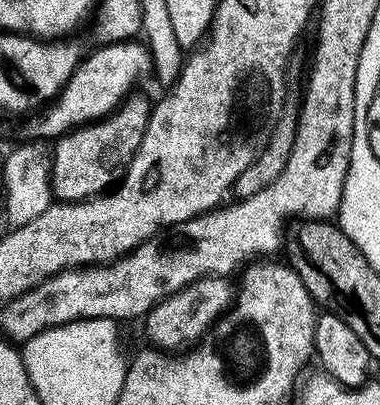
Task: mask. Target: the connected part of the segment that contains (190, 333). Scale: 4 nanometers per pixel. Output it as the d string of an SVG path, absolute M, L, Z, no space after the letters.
M204 276L201 280L194 280L180 292L165 297L160 304L154 304L148 310L145 317L147 336L151 339L148 341L160 350L186 349L204 339L211 325L231 307L232 303L233 284L230 279L222 276Z

